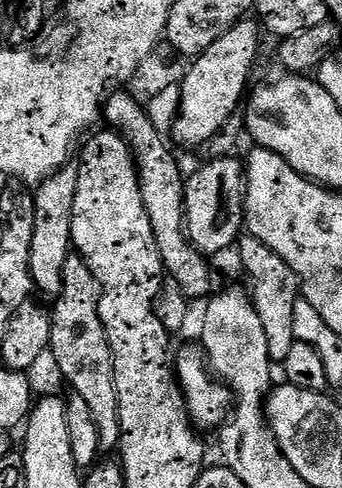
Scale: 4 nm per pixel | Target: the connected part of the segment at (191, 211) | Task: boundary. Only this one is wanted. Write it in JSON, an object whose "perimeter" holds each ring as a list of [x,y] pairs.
{"perimeter":[[[234,155],[208,159],[204,168],[188,175],[185,180],[185,214],[187,215],[187,236],[191,244],[201,253],[223,252],[238,241],[245,228],[245,200],[241,195],[241,185],[245,180],[245,164],[242,159],[235,160]]]}

